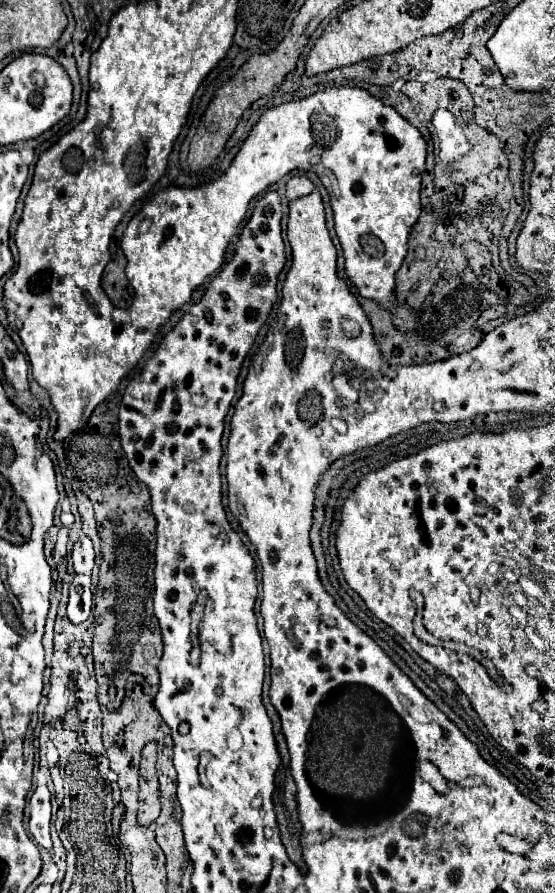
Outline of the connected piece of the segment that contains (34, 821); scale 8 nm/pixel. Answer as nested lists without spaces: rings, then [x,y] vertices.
[[[38,784],[34,788],[34,794],[30,798],[30,834],[32,838],[52,854],[52,838],[50,838],[50,816],[52,816],[52,804],[50,804],[50,792],[44,784]]]

